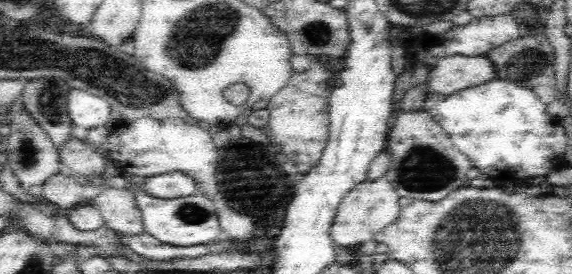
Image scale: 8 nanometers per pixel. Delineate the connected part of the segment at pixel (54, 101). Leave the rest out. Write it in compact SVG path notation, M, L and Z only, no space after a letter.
M43 75L24 83L21 102L58 147L69 140L71 119L68 94L72 88L62 78Z

